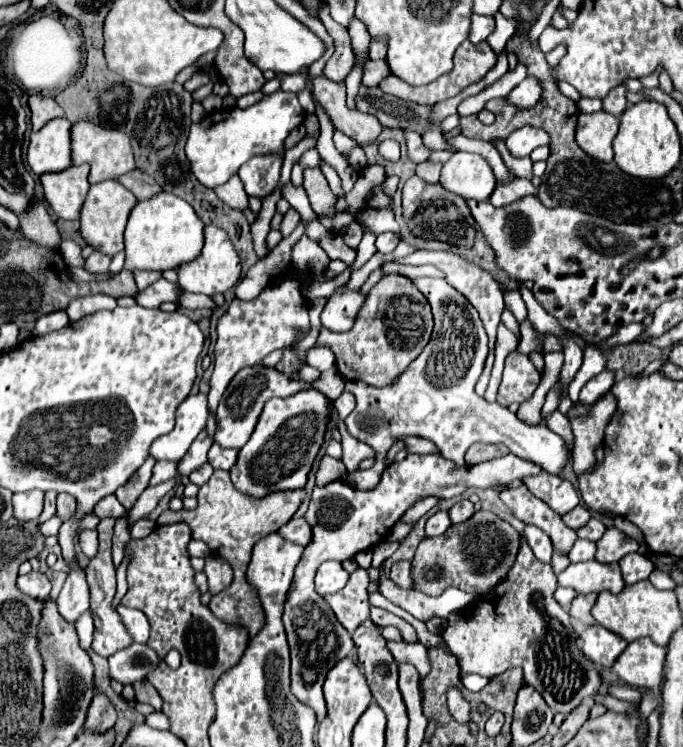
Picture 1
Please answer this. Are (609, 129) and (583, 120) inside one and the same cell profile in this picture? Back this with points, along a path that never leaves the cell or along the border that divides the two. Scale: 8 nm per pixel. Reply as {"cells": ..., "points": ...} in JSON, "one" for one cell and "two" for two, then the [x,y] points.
{"cells":"one","points":[[596,127]]}

